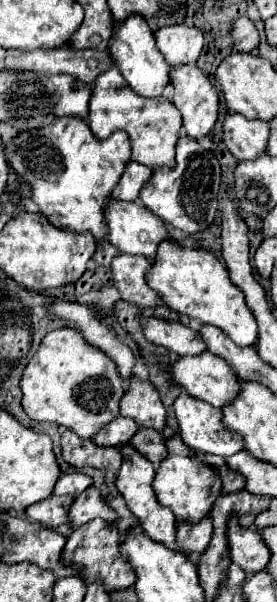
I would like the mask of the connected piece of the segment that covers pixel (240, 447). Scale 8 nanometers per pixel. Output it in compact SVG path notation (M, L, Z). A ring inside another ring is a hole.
M180 394L174 402L174 410L176 410L176 418L180 424L180 436L184 440L186 446L190 446L192 450L198 452L206 452L206 454L216 454L216 456L232 456L238 452L244 452L244 440L240 434L230 432L224 424L222 424L222 410L208 406L208 402L200 402L188 394Z

